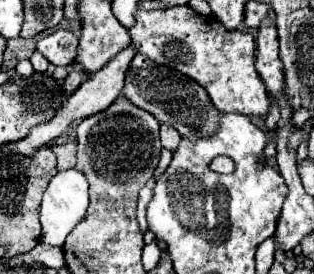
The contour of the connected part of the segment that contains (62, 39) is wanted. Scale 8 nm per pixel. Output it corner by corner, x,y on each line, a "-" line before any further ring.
58,29
38,41
36,51
42,53
52,65
70,65
76,59
78,49
78,35
72,31

